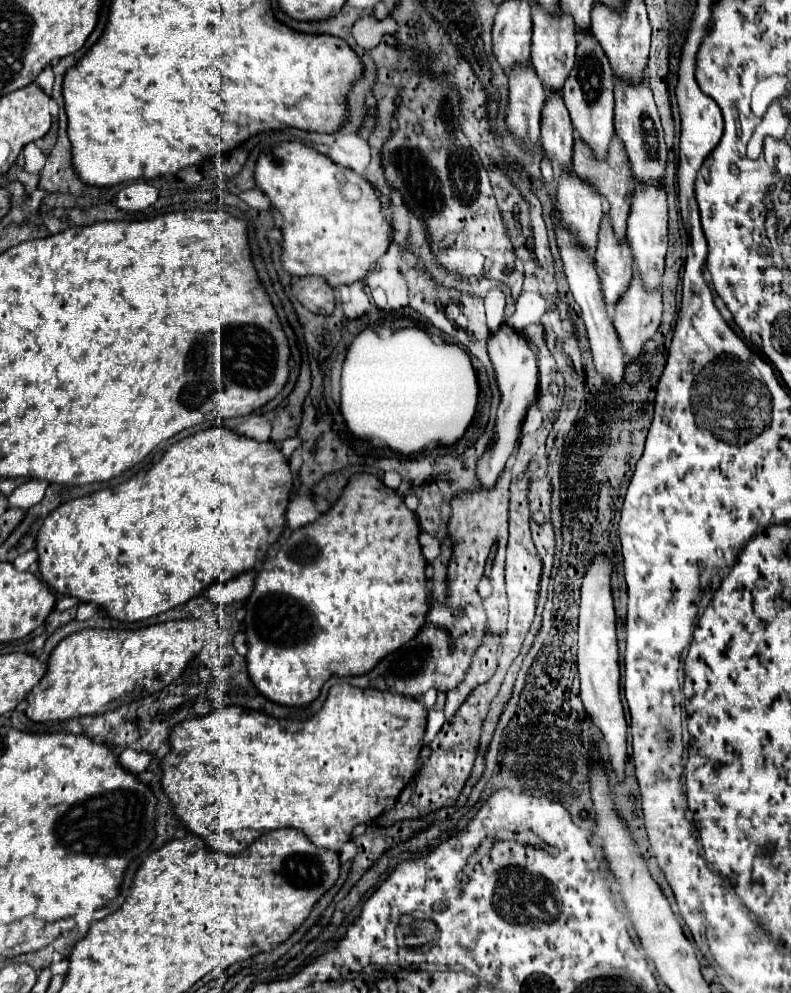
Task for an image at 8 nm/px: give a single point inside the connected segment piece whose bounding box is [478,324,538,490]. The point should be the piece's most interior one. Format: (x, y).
(516, 371)

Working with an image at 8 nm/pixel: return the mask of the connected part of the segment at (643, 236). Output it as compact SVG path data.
M644 182L636 184L628 216L628 242L634 252L636 274L644 280L644 284L650 290L658 288L662 282L664 256L668 248L668 202L666 202L666 188L662 184L644 184Z

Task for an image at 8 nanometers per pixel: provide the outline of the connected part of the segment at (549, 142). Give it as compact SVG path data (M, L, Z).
M550 92L546 96L546 104L542 108L540 118L542 130L542 148L546 156L554 160L558 170L568 170L572 166L572 144L574 144L574 128L564 104L562 92Z

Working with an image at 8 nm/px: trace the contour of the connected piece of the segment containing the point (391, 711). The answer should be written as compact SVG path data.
M334 684L328 692L328 698L324 706L313 716L305 720L286 720L286 718L272 718L268 714L248 710L248 708L238 708L238 706L226 706L220 710L214 710L206 716L200 718L190 718L178 724L172 734L170 734L170 746L172 752L170 756L164 758L162 770L162 786L168 794L168 798L174 804L176 816L184 822L184 826L200 836L204 842L210 838L210 848L212 850L222 850L226 854L238 854L246 850L254 840L258 840L262 834L278 830L278 828L296 828L302 830L316 846L330 848L330 850L340 850L350 838L352 830L358 824L368 824L376 816L380 816L388 808L388 800L396 800L398 794L404 790L404 786L410 782L410 778L416 776L418 772L418 760L420 752L424 748L424 732L426 732L426 716L424 716L424 706L408 696L394 694L394 692L382 692L376 688L356 688L352 684Z

